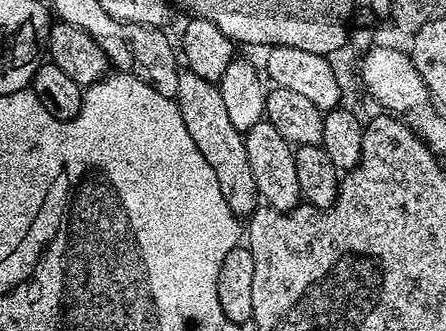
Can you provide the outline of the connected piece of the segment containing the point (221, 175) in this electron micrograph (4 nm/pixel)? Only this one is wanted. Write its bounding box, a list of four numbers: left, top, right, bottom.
[174,70,261,218]

